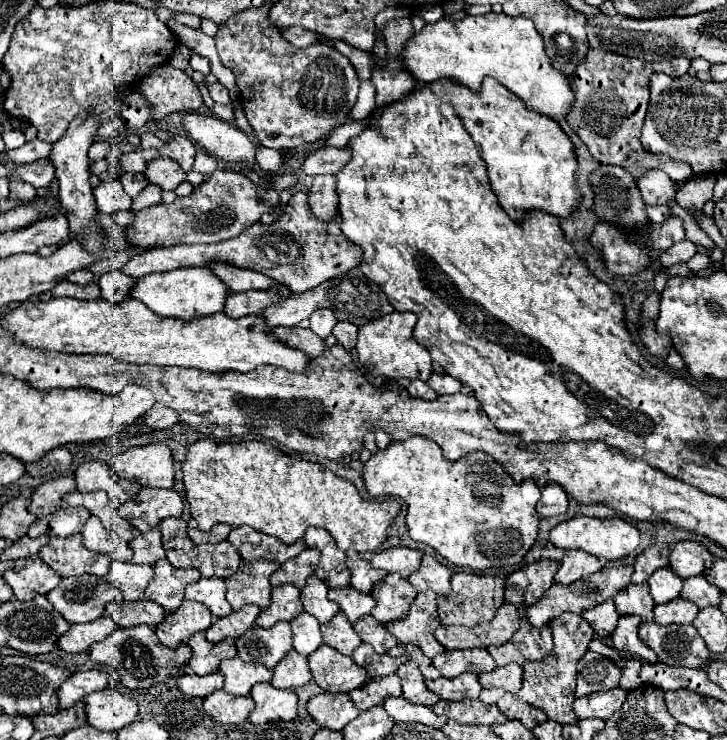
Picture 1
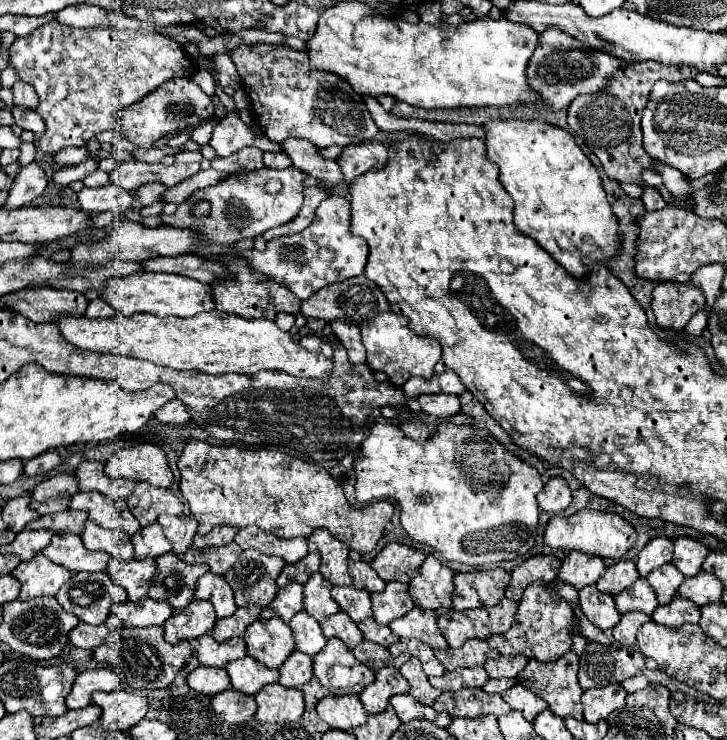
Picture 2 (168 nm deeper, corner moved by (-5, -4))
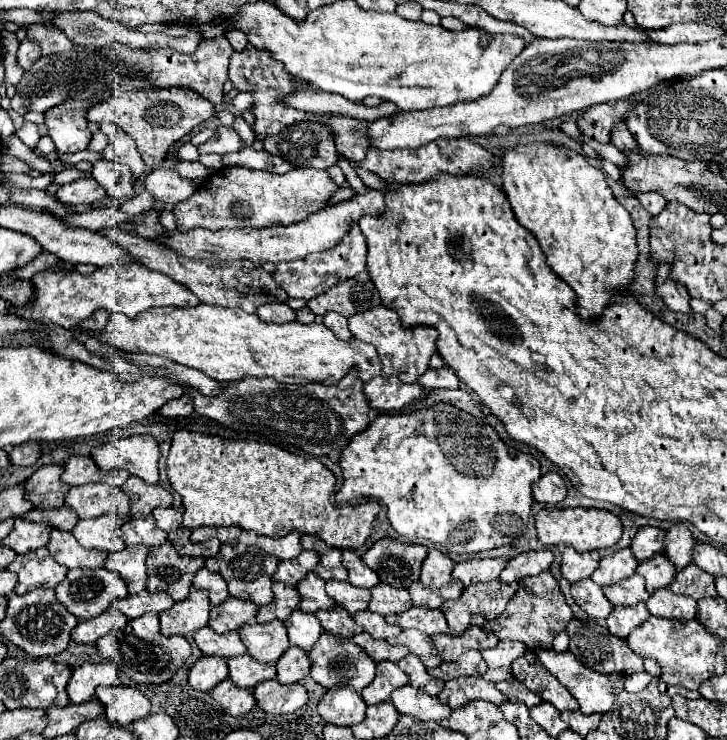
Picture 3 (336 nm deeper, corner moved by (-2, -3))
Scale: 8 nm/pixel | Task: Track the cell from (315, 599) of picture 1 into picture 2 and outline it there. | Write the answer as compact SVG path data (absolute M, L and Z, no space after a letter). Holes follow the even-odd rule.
M319 572L313 574L303 588L305 588L305 600L303 600L305 612L309 612L317 622L325 620L325 616L339 612L337 602L331 598L333 586Z

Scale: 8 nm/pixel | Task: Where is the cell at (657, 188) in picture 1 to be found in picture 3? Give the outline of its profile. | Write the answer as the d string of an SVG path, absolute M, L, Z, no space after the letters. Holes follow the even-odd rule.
M636 193L636 197L640 199L640 203L642 203L642 207L646 209L646 211L650 211L652 215L658 215L664 207L666 207L666 199L662 197L662 195L658 195L658 193Z

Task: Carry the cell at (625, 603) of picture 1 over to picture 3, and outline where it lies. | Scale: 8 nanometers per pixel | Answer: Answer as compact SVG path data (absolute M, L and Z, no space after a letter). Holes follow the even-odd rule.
M634 573L626 581L618 581L618 585L602 587L606 599L612 601L612 605L636 605L638 601L646 601L650 595L644 589L644 581L638 573Z

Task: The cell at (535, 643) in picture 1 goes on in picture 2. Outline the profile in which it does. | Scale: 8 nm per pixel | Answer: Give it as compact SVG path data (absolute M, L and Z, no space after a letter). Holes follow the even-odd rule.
M535 582L531 584L519 604L515 614L515 622L509 632L503 636L489 638L489 646L497 650L501 656L505 654L525 654L525 658L535 658L539 662L553 662L561 658L561 654L571 650L571 634L569 628L573 624L573 609L565 600L557 598L557 594L547 590L547 584Z

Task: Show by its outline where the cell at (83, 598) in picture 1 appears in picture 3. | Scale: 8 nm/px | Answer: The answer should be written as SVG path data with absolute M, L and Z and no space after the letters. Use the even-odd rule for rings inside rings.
M72 569L56 587L56 597L80 621L98 617L114 599L124 599L128 587L116 573L102 569Z

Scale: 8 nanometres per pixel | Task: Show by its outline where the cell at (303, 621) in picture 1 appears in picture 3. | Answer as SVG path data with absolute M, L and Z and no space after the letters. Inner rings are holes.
M296 609L288 617L286 629L288 629L290 645L302 647L304 651L310 651L314 647L314 643L318 641L320 633L322 633L322 625L316 619L316 615L306 613L306 611L300 611L300 609Z

